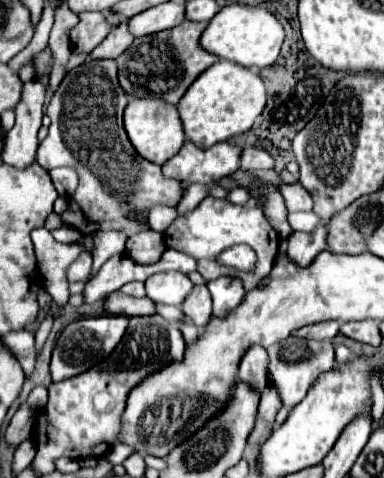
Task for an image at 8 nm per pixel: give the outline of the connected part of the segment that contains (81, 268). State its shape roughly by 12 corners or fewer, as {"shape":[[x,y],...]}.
{"shape":[[80,255],[68,267],[68,281],[82,281],[90,275],[92,257]]}

